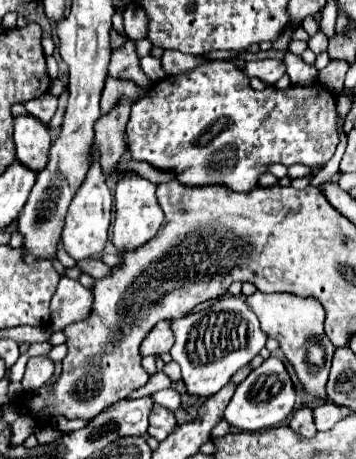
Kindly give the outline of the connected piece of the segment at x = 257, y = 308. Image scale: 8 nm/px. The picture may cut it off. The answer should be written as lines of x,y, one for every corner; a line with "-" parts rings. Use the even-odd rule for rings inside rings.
254,291
252,295
248,295
246,303
258,315
262,331
268,337
278,339
280,349
284,351
286,359
294,365
304,389
308,393
312,393
312,395
326,397
324,385
326,385
326,379
328,379
328,369
330,369
330,361
332,361
332,355
334,355
336,347
332,347
332,343
324,335
324,325
322,325
324,309
322,309
322,305
312,297
302,299
302,297
294,295
294,293
262,293
262,291
-
310,341
320,343
324,347
326,357
324,357
322,365
312,365
308,361
308,343

